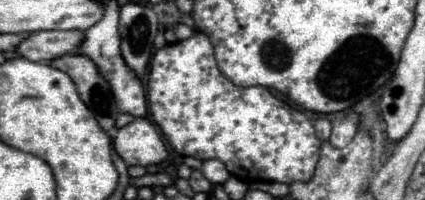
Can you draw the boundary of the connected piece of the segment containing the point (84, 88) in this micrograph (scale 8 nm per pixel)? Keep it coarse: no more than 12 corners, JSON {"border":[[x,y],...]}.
{"border":[[63,54],[51,66],[71,76],[105,132],[115,128],[111,86],[89,56]]}

